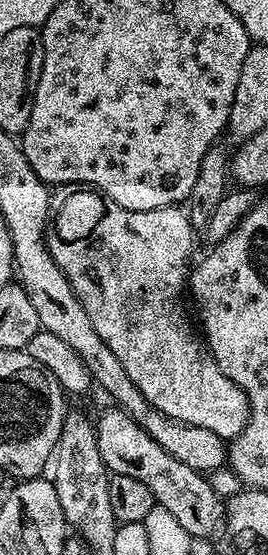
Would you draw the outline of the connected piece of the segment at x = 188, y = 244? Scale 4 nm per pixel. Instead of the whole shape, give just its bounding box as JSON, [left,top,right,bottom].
[51,185,249,439]

